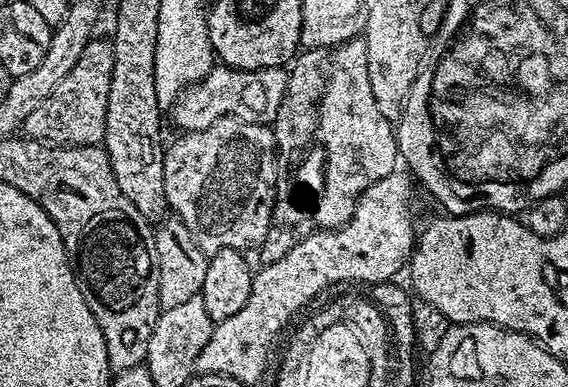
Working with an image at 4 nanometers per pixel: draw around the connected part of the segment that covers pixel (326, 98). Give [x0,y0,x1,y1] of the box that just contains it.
[315,38,398,229]

